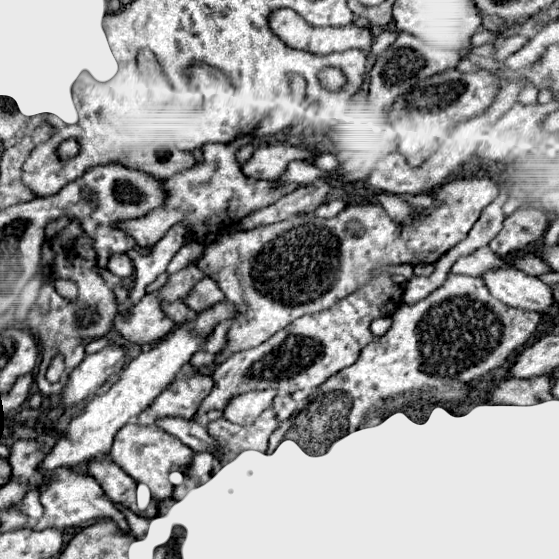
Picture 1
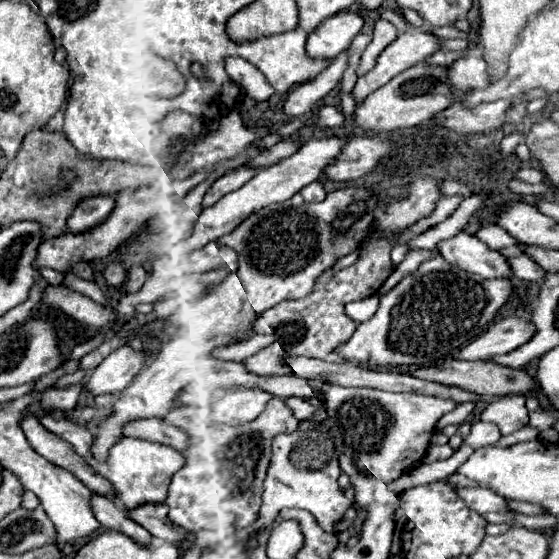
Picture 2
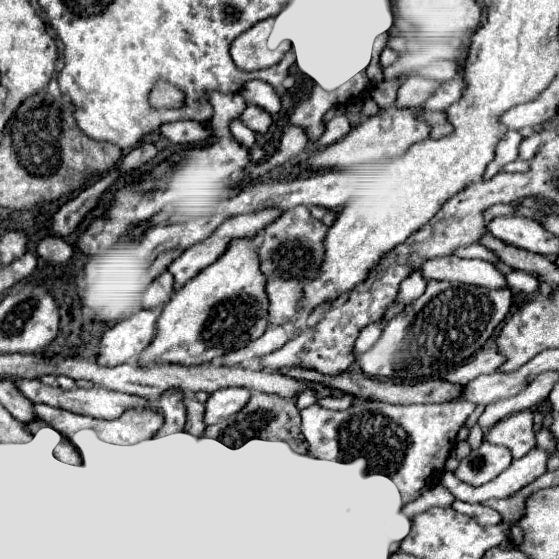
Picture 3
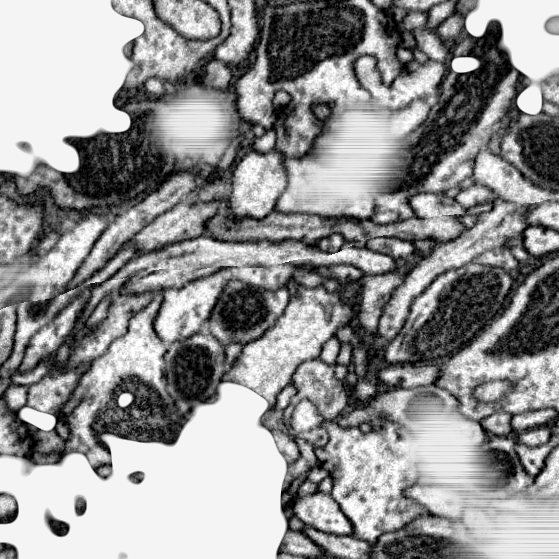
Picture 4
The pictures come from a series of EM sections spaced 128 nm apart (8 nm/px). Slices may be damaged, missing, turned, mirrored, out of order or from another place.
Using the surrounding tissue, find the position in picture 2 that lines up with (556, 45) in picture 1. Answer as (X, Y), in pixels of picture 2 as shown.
(556, 28)

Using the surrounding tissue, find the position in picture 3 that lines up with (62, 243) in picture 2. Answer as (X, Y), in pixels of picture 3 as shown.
(53, 224)

